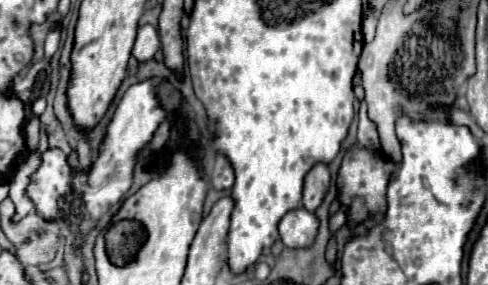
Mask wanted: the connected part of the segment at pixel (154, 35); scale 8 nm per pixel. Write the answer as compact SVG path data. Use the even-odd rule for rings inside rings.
M150 24L140 26L136 42L134 42L134 48L132 48L132 56L136 60L140 60L140 62L146 62L146 60L150 60L156 54L158 48L160 48L158 30L154 26L150 26Z

